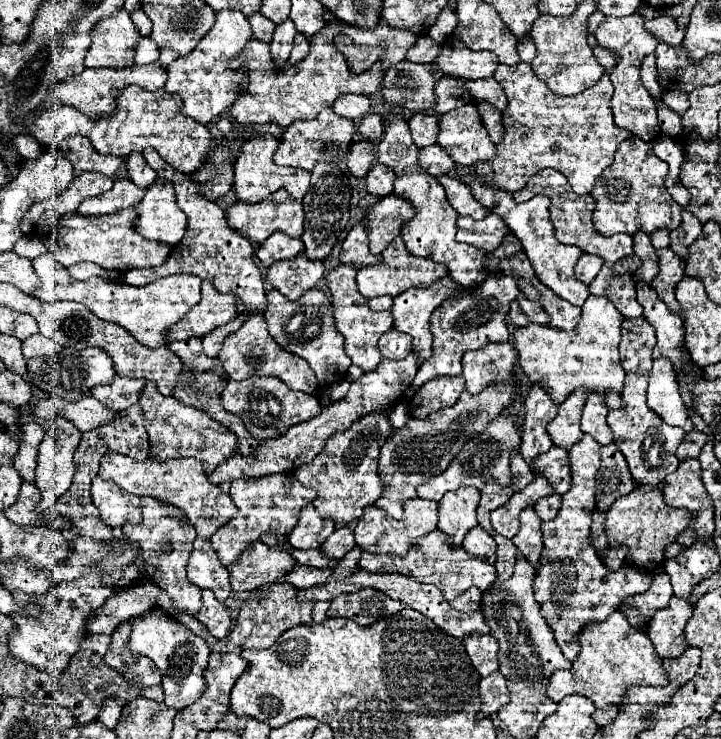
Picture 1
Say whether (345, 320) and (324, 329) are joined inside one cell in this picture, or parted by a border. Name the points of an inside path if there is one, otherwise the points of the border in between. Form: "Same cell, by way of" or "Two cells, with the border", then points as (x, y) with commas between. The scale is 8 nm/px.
Two cells, with the border (332, 306), (332, 314), (334, 315), (334, 322), (336, 328), (344, 337), (344, 350), (346, 351), (346, 354), (350, 357), (352, 365)

